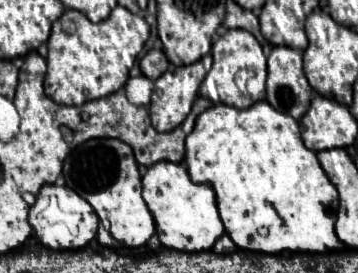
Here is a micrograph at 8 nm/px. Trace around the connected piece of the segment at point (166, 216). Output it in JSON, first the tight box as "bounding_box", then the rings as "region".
{"bounding_box":[143,161,225,251],"region":[[[161,161],[149,167],[143,177],[143,201],[147,203],[159,241],[175,251],[209,251],[215,241],[225,233],[217,213],[215,193],[211,185],[197,185],[179,163]]]}

